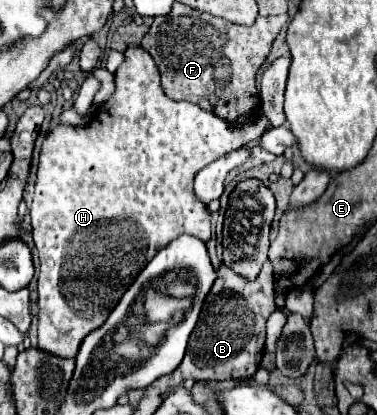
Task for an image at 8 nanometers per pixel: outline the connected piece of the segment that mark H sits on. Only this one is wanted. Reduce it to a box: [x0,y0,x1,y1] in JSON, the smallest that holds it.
[31,46,269,358]

